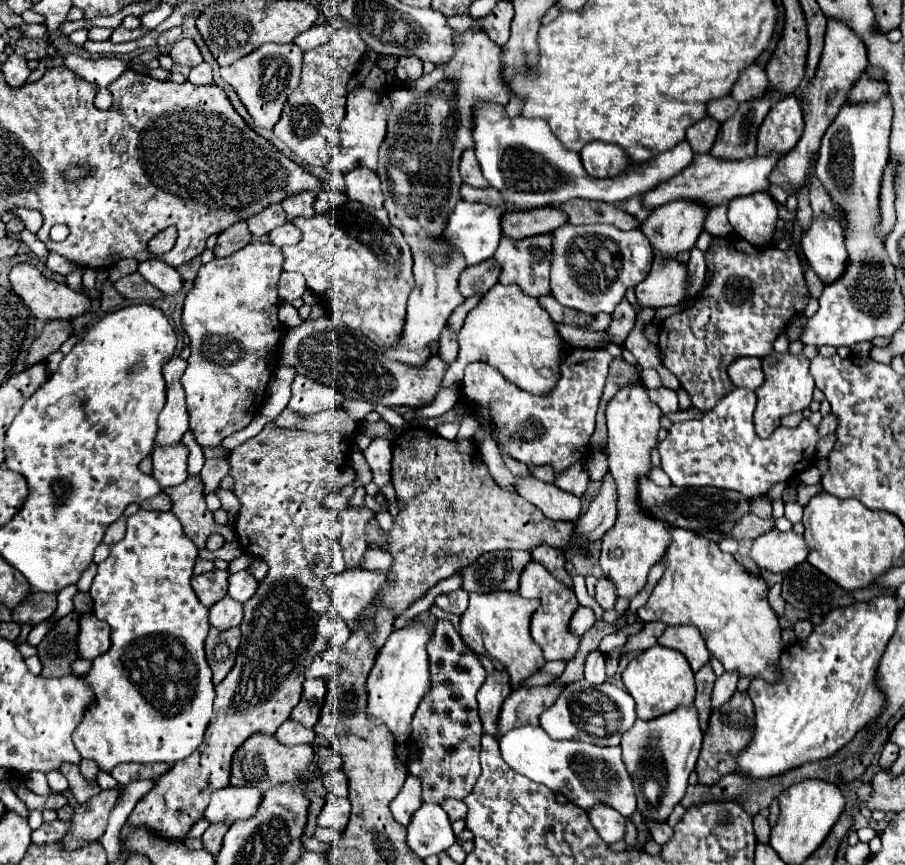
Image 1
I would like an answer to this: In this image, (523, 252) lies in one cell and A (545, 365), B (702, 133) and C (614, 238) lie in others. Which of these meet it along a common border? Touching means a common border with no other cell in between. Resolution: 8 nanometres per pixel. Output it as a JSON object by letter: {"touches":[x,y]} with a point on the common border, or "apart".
{"A":{"touches":[519,287]},"B":"apart","C":{"touches":[550,263]}}

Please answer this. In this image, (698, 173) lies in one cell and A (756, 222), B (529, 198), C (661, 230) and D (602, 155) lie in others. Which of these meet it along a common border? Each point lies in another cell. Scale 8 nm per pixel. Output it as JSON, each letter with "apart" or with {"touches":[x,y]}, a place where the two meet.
{"A":{"touches":[743,195]},"B":{"touches":[670,177]},"C":{"touches":[683,198]},"D":"apart"}

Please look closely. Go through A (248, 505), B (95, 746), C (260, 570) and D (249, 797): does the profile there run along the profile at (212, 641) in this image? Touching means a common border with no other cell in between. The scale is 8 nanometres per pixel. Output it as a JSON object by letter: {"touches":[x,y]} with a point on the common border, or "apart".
{"A":{"touches":[234,659]},"B":{"touches":[207,660]},"C":"apart","D":"apart"}

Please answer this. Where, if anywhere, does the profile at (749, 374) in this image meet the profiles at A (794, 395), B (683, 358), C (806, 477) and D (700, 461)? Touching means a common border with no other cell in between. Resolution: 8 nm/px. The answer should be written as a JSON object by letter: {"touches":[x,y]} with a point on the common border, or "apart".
{"A":{"touches":[763,373]},"B":{"touches":[734,361]},"C":"apart","D":{"touches":[745,387]}}

